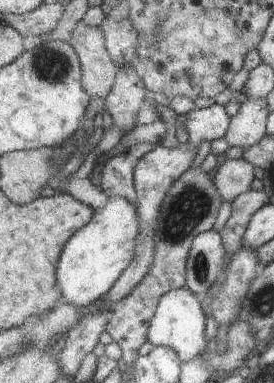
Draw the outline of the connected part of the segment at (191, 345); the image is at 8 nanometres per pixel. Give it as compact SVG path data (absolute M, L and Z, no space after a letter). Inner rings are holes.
M188 288L175 289L160 297L156 315L148 328L148 342L158 347L163 345L177 351L181 362L188 363L204 354L207 345L207 316L203 298L194 295Z

